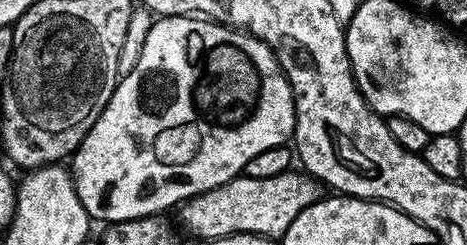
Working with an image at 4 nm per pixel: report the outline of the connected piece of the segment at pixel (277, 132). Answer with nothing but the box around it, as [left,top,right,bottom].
[72,16,296,225]

